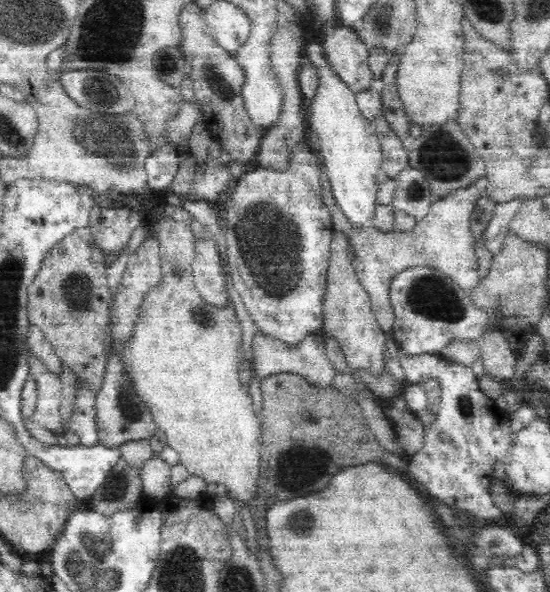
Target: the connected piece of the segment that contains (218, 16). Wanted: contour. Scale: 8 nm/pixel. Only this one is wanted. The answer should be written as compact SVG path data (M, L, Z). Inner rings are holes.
M214 1L206 9L209 33L232 56L237 54L250 32L247 14L230 1Z

